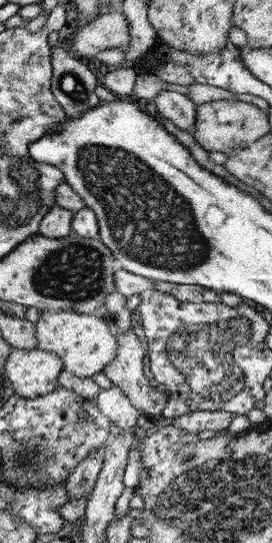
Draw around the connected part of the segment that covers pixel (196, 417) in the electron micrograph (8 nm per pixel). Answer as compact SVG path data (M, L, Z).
M195 410L172 418L172 424L189 434L199 434L202 430L223 431L233 418L226 410Z

